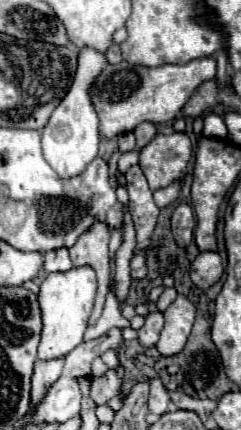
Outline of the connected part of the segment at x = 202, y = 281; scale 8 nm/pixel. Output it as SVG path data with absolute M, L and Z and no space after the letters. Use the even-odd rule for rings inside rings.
M207 251L207 253L199 253L195 257L195 261L191 263L191 281L199 287L199 289L209 289L211 285L215 285L221 275L223 275L223 261L217 253Z

